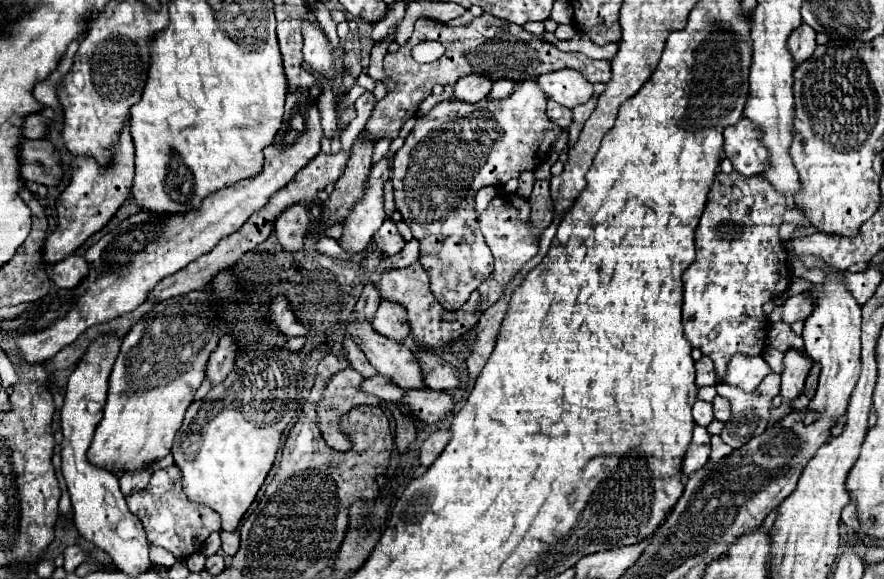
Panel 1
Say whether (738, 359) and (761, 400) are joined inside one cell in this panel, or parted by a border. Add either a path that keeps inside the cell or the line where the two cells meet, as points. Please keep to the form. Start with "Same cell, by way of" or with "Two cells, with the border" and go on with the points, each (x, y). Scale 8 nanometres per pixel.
Two cells, with the border (722, 383), (730, 384), (736, 389), (741, 389), (744, 393), (754, 393), (763, 381), (763, 378), (772, 371)

